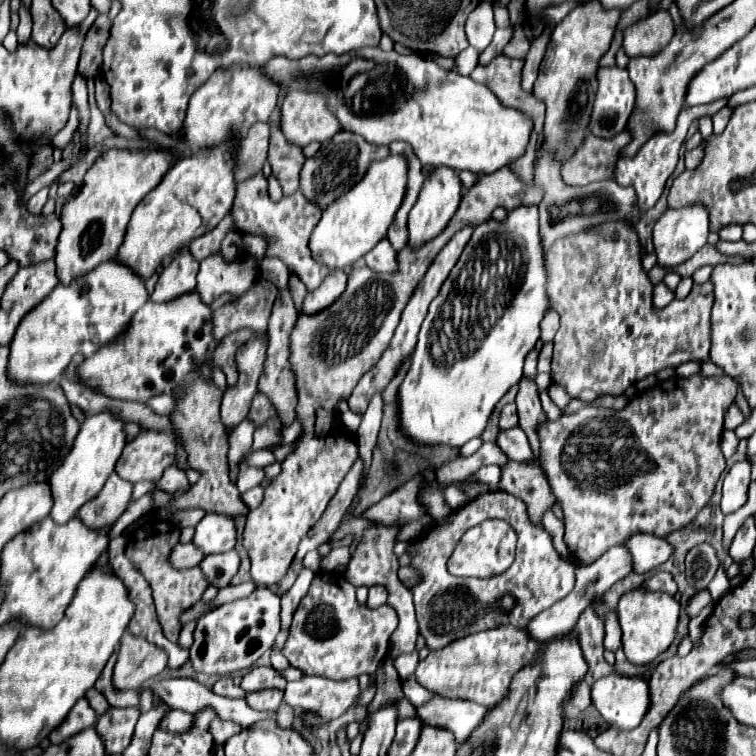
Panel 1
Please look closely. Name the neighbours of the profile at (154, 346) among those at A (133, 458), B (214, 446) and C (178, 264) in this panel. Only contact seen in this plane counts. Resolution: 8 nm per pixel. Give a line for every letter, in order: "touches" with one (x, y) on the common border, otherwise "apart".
A: apart
B: touches (186, 376)
C: touches (171, 299)

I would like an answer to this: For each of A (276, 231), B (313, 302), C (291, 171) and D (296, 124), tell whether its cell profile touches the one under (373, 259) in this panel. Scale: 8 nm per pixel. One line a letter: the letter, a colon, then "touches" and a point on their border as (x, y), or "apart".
A: apart
B: apart
C: apart
D: apart

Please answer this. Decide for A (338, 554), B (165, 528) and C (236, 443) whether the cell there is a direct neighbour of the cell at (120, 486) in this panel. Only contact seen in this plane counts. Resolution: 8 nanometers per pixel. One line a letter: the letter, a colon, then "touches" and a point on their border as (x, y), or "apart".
A: apart
B: apart
C: apart

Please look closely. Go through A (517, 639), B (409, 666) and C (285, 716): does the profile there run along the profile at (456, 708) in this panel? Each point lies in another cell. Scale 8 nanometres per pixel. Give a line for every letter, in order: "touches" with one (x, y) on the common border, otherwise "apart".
A: touches (463, 699)
B: apart
C: apart

